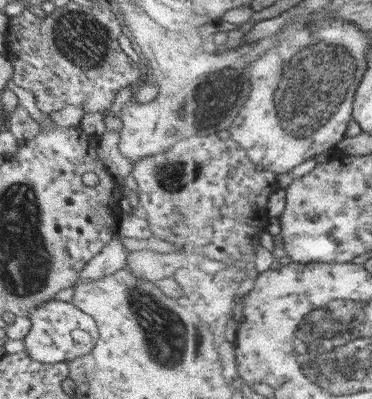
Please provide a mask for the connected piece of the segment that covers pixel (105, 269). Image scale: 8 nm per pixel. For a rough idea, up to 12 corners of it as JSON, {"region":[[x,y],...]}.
{"region":[[115,234],[82,267],[76,281],[94,280],[127,265]]}

